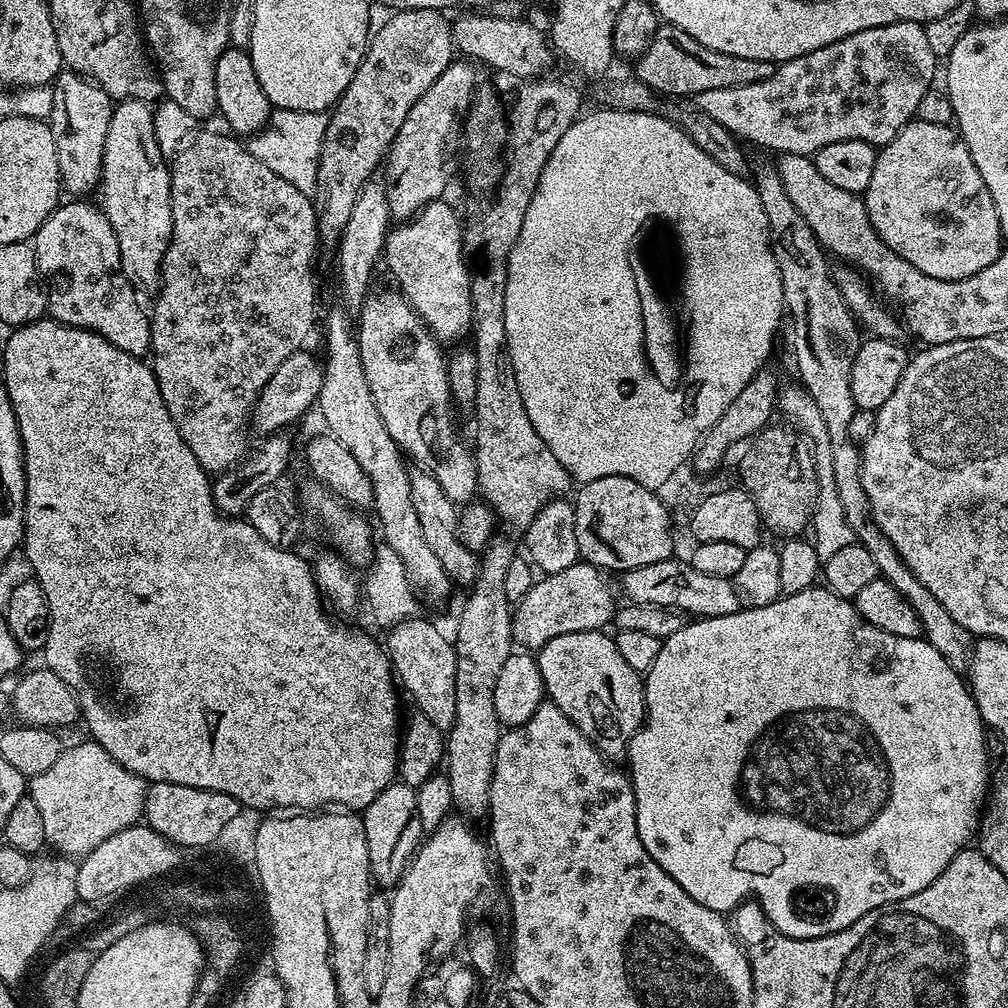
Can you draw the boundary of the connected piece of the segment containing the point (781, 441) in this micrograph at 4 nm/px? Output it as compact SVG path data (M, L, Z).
M769 426L747 445L748 453L740 460L738 480L758 506L761 525L779 538L796 538L812 523L820 476L811 450L803 444L805 441L795 431L784 428Z

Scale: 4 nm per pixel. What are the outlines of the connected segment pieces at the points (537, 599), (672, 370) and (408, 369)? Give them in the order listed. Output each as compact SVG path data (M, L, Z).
M583 562L570 566L564 572L541 575L533 583L526 598L515 605L512 614L513 641L521 649L538 650L546 642L550 642L550 638L558 638L562 634L607 629L607 624L613 623L618 607L607 578L609 579L601 569Z
M601 107L599 111L585 111L570 126L570 130L566 130L566 134L562 134L562 142L558 142L558 146L554 146L554 154L550 154L550 158L542 170L542 178L534 190L534 198L526 210L526 218L522 222L522 234L518 234L518 242L514 242L514 250L510 250L508 277L506 278L508 357L512 360L514 378L518 378L518 390L522 390L522 402L526 405L526 414L530 414L530 422L534 426L534 430L538 430L538 438L542 438L542 442L546 442L546 446L550 446L550 454L554 454L554 458L558 458L558 462L562 462L562 466L573 481L585 484L586 482L594 482L594 478L625 476L626 478L634 478L634 482L638 482L642 486L657 490L678 466L689 463L690 457L695 453L696 445L700 442L700 437L712 429L714 422L718 422L722 418L722 414L726 414L726 406L730 406L730 402L734 402L734 398L738 398L738 394L742 394L742 390L754 378L754 374L758 374L761 368L769 363L768 355L772 352L772 339L775 338L776 331L780 328L780 319L783 316L785 319L786 316L782 278L778 270L778 262L774 262L772 245L768 243L768 215L766 210L762 210L762 198L758 198L755 183L748 181L747 184L747 179L744 176L735 176L722 170L722 166L718 166L718 162L714 162L714 158L710 158L710 154L706 154L702 150L698 150L698 146L694 146L694 142L684 133L679 123L672 121L671 124L670 121L663 120L656 112L624 112L621 108L605 107Z
M373 291L361 304L358 313L356 340L360 344L362 370L366 370L366 382L370 382L370 394L374 394L374 406L378 406L378 414L382 414L382 422L386 422L386 430L390 430L390 438L394 438L401 453L415 467L422 469L423 472L429 472L438 482L438 486L442 486L442 490L451 498L453 504L463 506L478 492L476 458L469 445L467 448L460 441L460 432L456 429L457 409L454 407L448 381L446 352L440 349L443 348L441 341L428 331L427 326L418 318L418 314L408 305L399 291L391 291Z

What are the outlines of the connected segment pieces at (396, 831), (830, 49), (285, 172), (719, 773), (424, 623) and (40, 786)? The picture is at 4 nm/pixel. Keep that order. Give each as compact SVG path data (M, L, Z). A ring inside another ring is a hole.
M399 782L388 784L386 790L382 790L374 802L370 802L370 806L362 809L362 819L372 879L381 889L395 889L422 840L416 789Z
M890 22L886 26L874 26L870 30L858 30L858 34L850 34L838 42L830 42L830 46L822 46L818 50L810 50L810 54L802 54L798 58L776 64L774 74L762 82L750 82L750 86L734 86L733 88L723 88L722 90L702 90L702 94L694 97L695 111L702 114L710 114L718 126L726 126L732 135L741 141L749 140L752 144L757 144L760 148L769 148L775 154L802 154L803 156L812 156L822 146L830 146L830 142L846 142L847 140L861 140L873 146L883 146L889 144L896 135L902 131L907 124L912 123L918 102L922 102L922 94L926 94L928 89L933 87L936 79L936 70L938 61L936 61L936 52L932 49L932 40L928 37L929 29L918 22Z
M277 108L259 132L247 137L246 146L250 154L254 154L254 158L258 158L268 169L274 170L278 178L286 178L286 182L290 182L290 186L298 186L298 190L315 193L328 117L328 112Z
M813 586L798 594L781 595L780 599L770 602L770 606L761 608L748 606L734 614L726 614L722 618L693 619L685 623L684 628L678 630L678 634L670 634L670 638L666 638L663 642L662 650L658 650L658 659L643 677L645 718L643 724L628 741L626 761L628 760L629 769L627 768L627 771L630 773L636 799L638 838L642 846L646 846L646 854L650 854L650 858L654 858L654 862L658 862L658 866L662 866L662 870L666 870L666 874L670 874L670 878L674 878L674 882L678 882L678 886L682 886L682 890L686 890L686 894L694 898L694 902L702 902L702 906L710 910L728 914L733 908L752 897L764 908L769 922L779 935L794 938L818 938L858 922L858 918L862 918L862 914L870 914L870 910L878 910L890 902L910 898L910 894L918 894L918 890L926 890L926 886L930 886L930 882L934 882L934 878L938 878L938 874L942 874L942 870L946 870L948 863L971 841L968 839L971 836L973 839L977 835L982 809L990 787L990 761L984 745L986 725L984 719L978 714L978 706L974 702L965 677L957 669L952 668L950 662L946 662L946 658L942 658L942 654L938 654L938 650L930 646L928 640L898 638L894 634L886 634L870 626L870 622L866 622L862 614L858 614L853 601L843 600L829 588Z
M409 618L399 620L387 629L386 651L392 663L393 673L399 687L412 695L415 711L426 714L438 730L447 734L454 722L454 700L456 690L456 650L448 640L428 620Z
M85 740L82 744L68 746L48 770L31 777L28 784L28 796L41 811L42 823L45 825L47 845L56 848L59 855L68 858L83 858L92 849L96 849L106 840L132 827L137 823L144 811L147 781L132 771L122 767L116 759L111 758L100 744L93 740Z

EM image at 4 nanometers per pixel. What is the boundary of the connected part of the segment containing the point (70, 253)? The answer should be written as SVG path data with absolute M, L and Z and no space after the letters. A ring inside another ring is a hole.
M76 198L71 201L73 204L61 203L36 231L34 237L36 265L41 277L46 281L47 315L57 320L59 324L97 332L99 336L106 338L106 342L118 346L118 350L126 350L126 354L147 357L152 347L152 321L149 313L140 305L141 297L124 276L114 226L110 226L103 207L96 205L95 208L86 201L84 198Z

